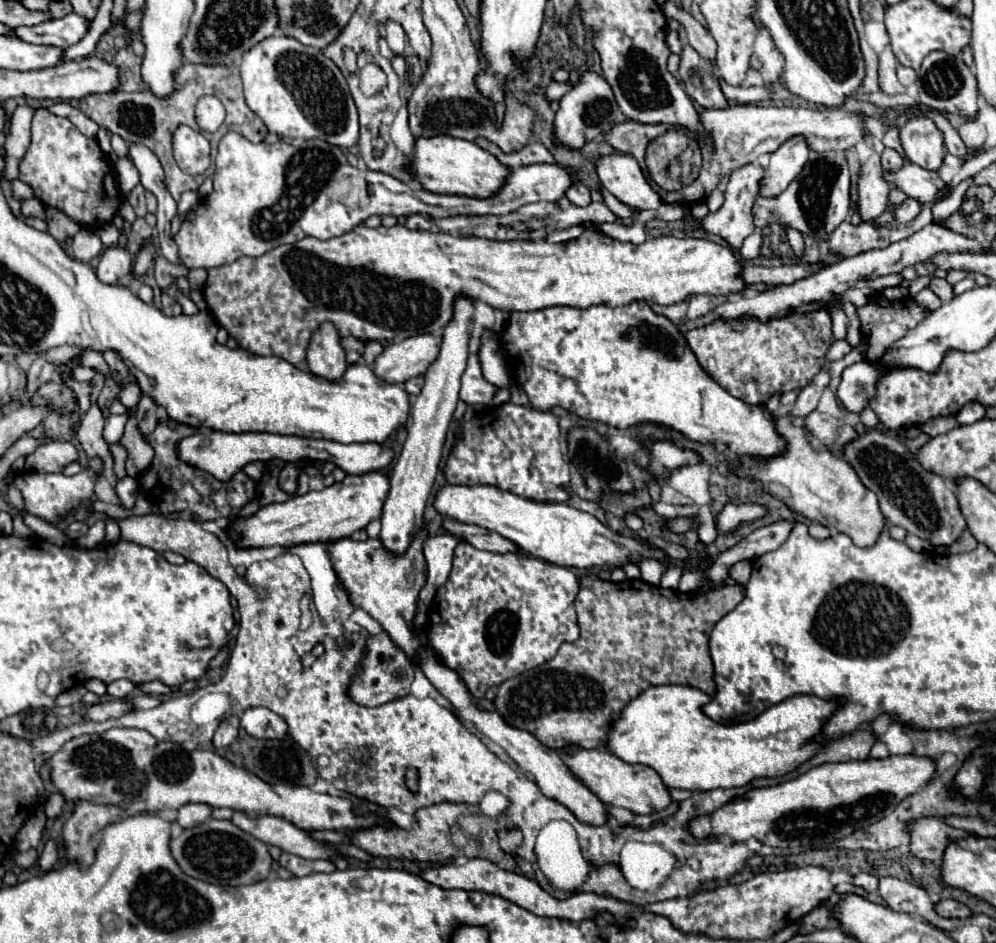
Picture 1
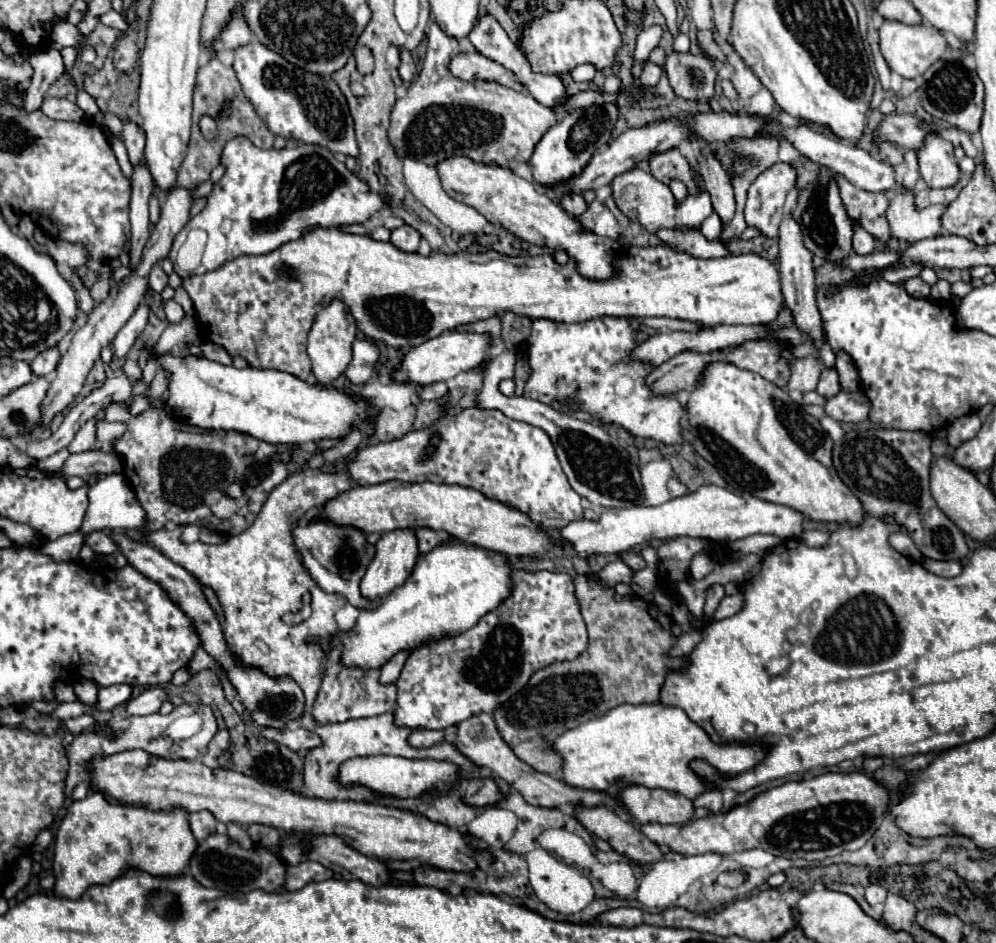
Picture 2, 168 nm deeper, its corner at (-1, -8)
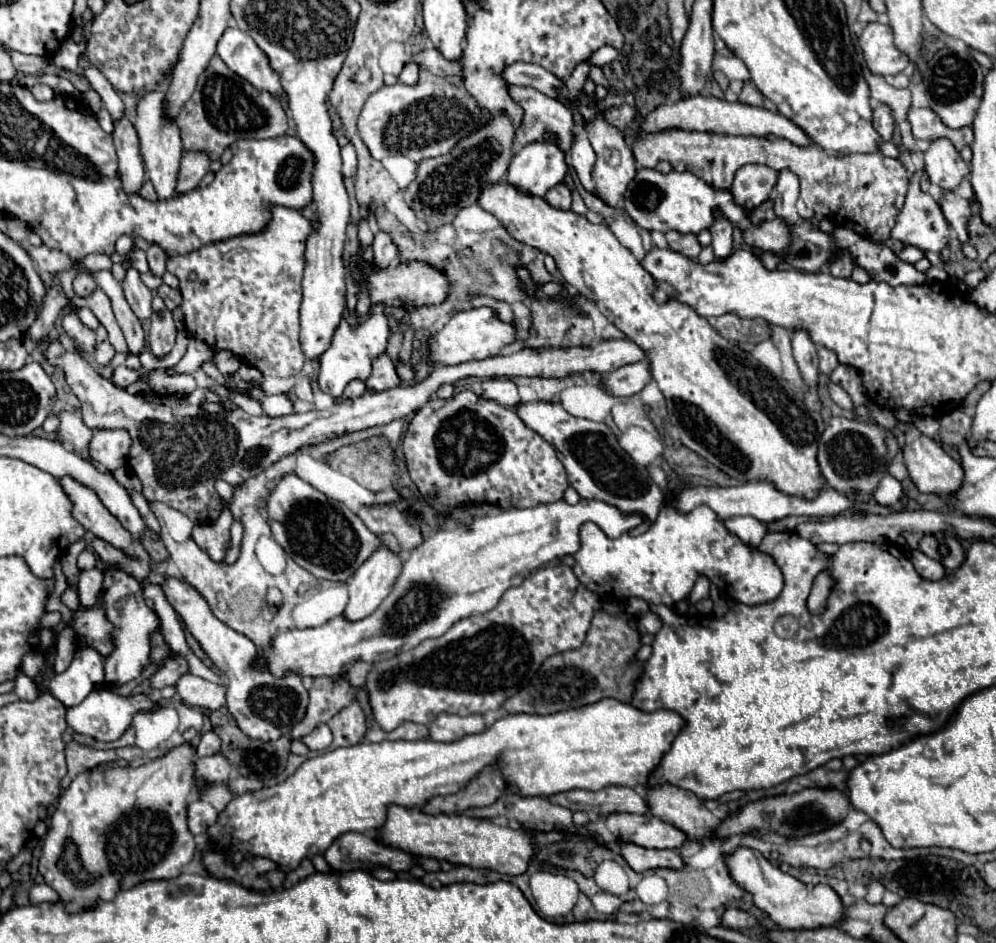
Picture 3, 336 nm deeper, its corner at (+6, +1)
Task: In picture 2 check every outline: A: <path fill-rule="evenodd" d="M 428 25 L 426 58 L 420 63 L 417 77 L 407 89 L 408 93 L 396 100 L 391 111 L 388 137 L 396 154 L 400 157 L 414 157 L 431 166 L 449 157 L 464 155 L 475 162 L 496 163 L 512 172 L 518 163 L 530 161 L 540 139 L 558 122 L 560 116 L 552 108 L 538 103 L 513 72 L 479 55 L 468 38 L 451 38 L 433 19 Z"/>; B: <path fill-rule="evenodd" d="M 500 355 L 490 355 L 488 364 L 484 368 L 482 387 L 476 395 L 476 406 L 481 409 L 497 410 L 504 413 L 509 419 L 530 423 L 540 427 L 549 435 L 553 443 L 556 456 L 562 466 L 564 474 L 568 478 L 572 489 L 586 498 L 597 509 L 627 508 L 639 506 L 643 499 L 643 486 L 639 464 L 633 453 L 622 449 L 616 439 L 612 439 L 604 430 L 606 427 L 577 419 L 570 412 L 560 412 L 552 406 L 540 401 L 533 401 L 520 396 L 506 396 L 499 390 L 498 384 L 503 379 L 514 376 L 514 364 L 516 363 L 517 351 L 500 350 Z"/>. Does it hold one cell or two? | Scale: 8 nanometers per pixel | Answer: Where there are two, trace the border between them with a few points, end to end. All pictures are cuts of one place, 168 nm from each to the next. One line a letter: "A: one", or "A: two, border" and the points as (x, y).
A: two, border (461, 40), (459, 50), (449, 63), (452, 73), (466, 81), (482, 78), (525, 91)
B: one

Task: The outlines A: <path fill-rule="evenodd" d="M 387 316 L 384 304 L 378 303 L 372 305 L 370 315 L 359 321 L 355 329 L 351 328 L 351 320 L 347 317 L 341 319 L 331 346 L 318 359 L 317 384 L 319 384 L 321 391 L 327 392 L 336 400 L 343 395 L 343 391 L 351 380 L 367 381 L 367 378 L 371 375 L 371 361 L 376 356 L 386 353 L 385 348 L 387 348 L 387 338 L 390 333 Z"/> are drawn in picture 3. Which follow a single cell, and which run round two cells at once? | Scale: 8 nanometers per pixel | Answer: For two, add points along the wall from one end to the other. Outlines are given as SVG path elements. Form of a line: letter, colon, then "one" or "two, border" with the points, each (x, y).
A: one

